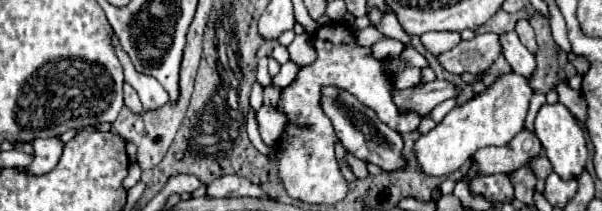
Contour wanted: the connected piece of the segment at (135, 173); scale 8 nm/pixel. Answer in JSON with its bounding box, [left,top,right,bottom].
[123,164,141,188]

